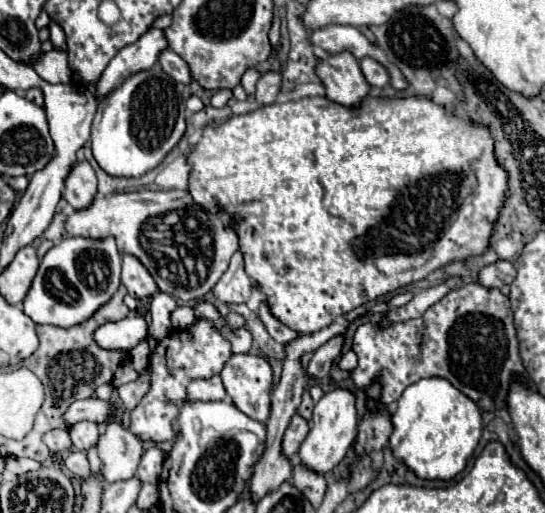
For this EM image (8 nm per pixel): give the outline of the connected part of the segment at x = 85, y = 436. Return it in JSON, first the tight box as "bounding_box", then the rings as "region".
{"bounding_box":[69,421,99,451],"region":[[[79,421],[79,423],[75,423],[75,425],[69,427],[69,435],[71,435],[71,441],[73,441],[75,449],[87,451],[91,445],[97,443],[99,429],[97,429],[97,423]]]}

